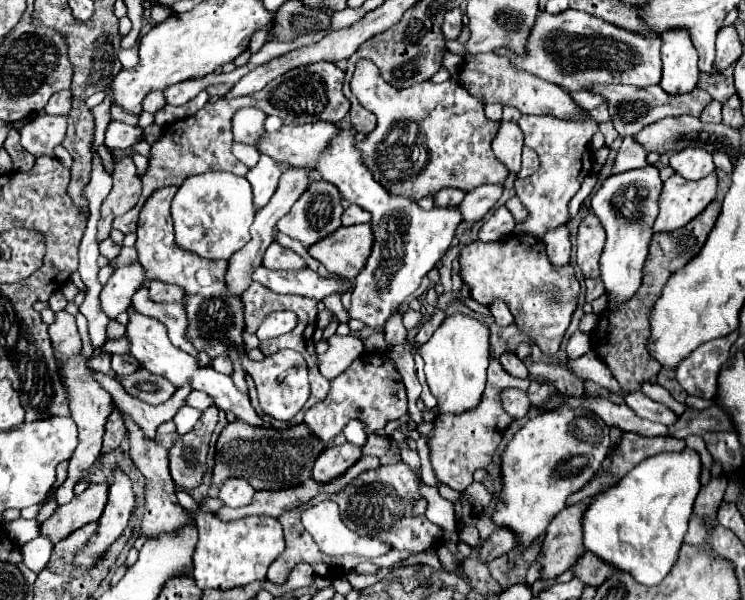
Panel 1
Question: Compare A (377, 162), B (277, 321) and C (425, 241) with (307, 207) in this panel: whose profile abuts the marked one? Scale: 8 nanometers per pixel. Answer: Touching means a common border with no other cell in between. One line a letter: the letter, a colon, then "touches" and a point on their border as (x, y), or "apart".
A: apart
B: apart
C: touches (335, 187)

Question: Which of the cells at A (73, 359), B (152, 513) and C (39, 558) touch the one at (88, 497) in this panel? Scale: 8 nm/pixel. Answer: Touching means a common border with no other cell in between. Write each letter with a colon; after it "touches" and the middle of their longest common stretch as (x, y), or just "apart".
A: touches (67, 503)
B: apart
C: touches (47, 537)

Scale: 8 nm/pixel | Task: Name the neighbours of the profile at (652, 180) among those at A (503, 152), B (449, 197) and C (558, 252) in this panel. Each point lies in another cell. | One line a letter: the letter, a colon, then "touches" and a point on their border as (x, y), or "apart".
A: apart
B: apart
C: apart

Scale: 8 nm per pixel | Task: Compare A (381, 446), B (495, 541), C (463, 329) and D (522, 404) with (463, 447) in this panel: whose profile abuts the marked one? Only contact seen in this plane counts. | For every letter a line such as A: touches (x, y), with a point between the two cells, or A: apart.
A: apart
B: apart
C: touches (481, 396)
D: touches (501, 400)

